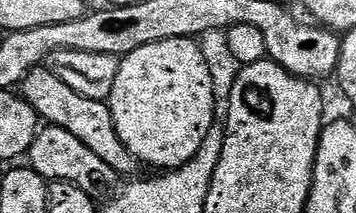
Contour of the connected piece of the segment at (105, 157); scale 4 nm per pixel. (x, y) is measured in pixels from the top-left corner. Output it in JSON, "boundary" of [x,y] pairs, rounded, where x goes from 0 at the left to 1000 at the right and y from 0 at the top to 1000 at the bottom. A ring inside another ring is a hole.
{"boundary":[[[135,310],[107,315],[70,357],[51,404],[51,432],[126,587],[208,629],[208,648],[219,648],[230,685],[253,685],[253,704],[264,704],[264,723],[275,723],[275,742],[287,742],[287,761],[298,761],[298,779],[309,779],[329,831],[371,836],[385,822],[382,803],[396,803],[393,756],[376,742],[376,723],[365,723],[365,704],[354,704],[343,648],[331,648],[315,521],[295,474],[242,460],[219,441],[219,423],[197,423],[197,404],[185,404],[185,385],[174,385],[174,366],[163,366],[163,347]]]}

